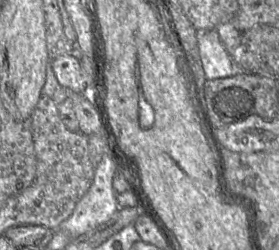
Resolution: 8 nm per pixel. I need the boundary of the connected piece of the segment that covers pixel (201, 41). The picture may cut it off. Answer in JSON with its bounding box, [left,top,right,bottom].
[197,29,242,80]

